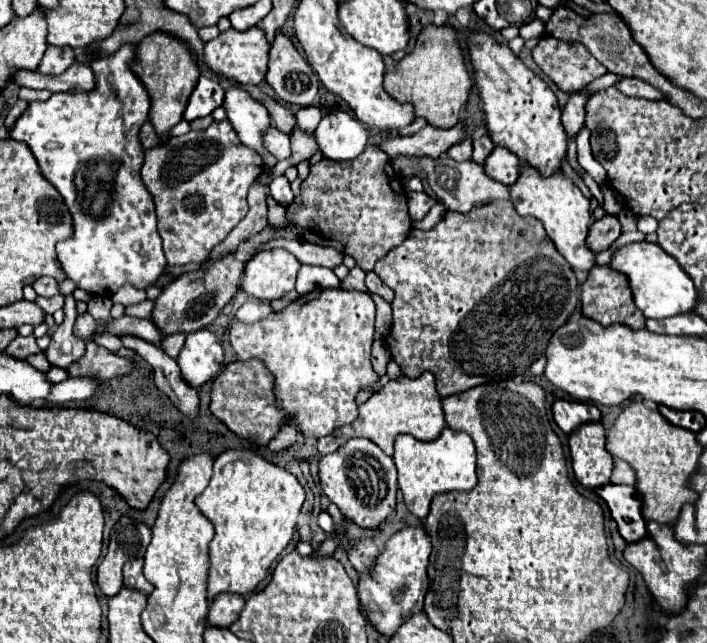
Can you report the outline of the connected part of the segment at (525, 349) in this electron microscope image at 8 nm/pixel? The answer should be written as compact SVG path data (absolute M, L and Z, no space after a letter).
M511 201L487 203L483 207L471 209L469 213L447 211L443 215L443 219L433 229L429 229L429 231L413 229L409 233L409 237L399 247L395 247L387 257L377 261L373 271L379 275L379 279L385 285L389 285L395 291L395 299L391 305L393 307L393 327L391 327L391 333L387 337L387 345L391 349L393 359L399 363L403 375L407 375L407 377L419 377L425 371L433 373L435 385L437 385L437 391L441 397L455 395L455 393L467 391L467 389L483 385L483 383L513 379L513 377L527 373L529 367L539 359L539 355L545 353L551 335L569 319L569 315L575 311L577 301L579 301L579 283L575 279L575 273L573 273L571 265L565 261L565 257L555 249L553 241L547 237L543 223L535 217L517 215Z

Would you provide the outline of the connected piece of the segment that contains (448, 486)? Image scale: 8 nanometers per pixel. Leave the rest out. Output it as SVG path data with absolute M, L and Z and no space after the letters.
M445 427L443 433L433 441L417 441L411 435L399 435L395 439L393 461L397 465L399 489L403 491L405 505L419 519L427 517L433 495L447 491L469 491L477 485L475 447L465 431L453 431L451 427Z

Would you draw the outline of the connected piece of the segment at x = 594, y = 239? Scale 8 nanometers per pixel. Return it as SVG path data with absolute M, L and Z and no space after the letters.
M605 215L603 219L595 221L591 225L591 231L587 233L587 247L591 247L591 251L601 253L605 249L611 247L611 243L621 235L621 225L617 221L615 215Z

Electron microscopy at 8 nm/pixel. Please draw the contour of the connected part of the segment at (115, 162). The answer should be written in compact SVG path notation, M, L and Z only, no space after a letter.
M125 45L121 47L117 53L113 55L103 55L99 59L93 61L93 71L95 71L95 89L89 91L89 93L53 93L47 101L33 101L29 103L27 111L15 121L15 125L7 131L9 133L9 139L21 139L29 145L29 149L33 151L39 167L41 167L41 173L55 185L55 189L63 195L71 215L73 215L73 225L75 225L75 233L71 239L67 241L61 241L57 243L57 259L63 267L63 271L67 273L69 279L73 279L81 289L93 293L93 295L113 295L119 287L123 287L125 283L131 283L139 289L151 285L161 273L163 273L163 267L167 265L165 261L165 255L163 255L163 245L161 245L161 237L159 237L159 231L157 231L157 217L155 217L155 203L153 203L153 197L151 193L147 193L143 181L141 181L141 165L143 165L143 149L141 149L141 143L139 143L139 129L141 125L147 121L147 115L149 115L149 107L151 107L151 101L149 101L149 95L143 87L143 83L137 79L137 75L129 69L129 63L131 59L135 57L135 45Z

